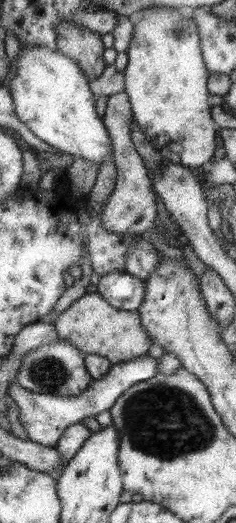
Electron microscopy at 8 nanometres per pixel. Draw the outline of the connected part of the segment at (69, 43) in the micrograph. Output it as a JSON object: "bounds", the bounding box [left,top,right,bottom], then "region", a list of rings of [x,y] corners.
{"bounds":[56,21,106,77],"region":[[[73,21],[56,26],[58,49],[73,59],[88,77],[98,77],[106,67],[103,59],[103,42],[96,32]]]}

